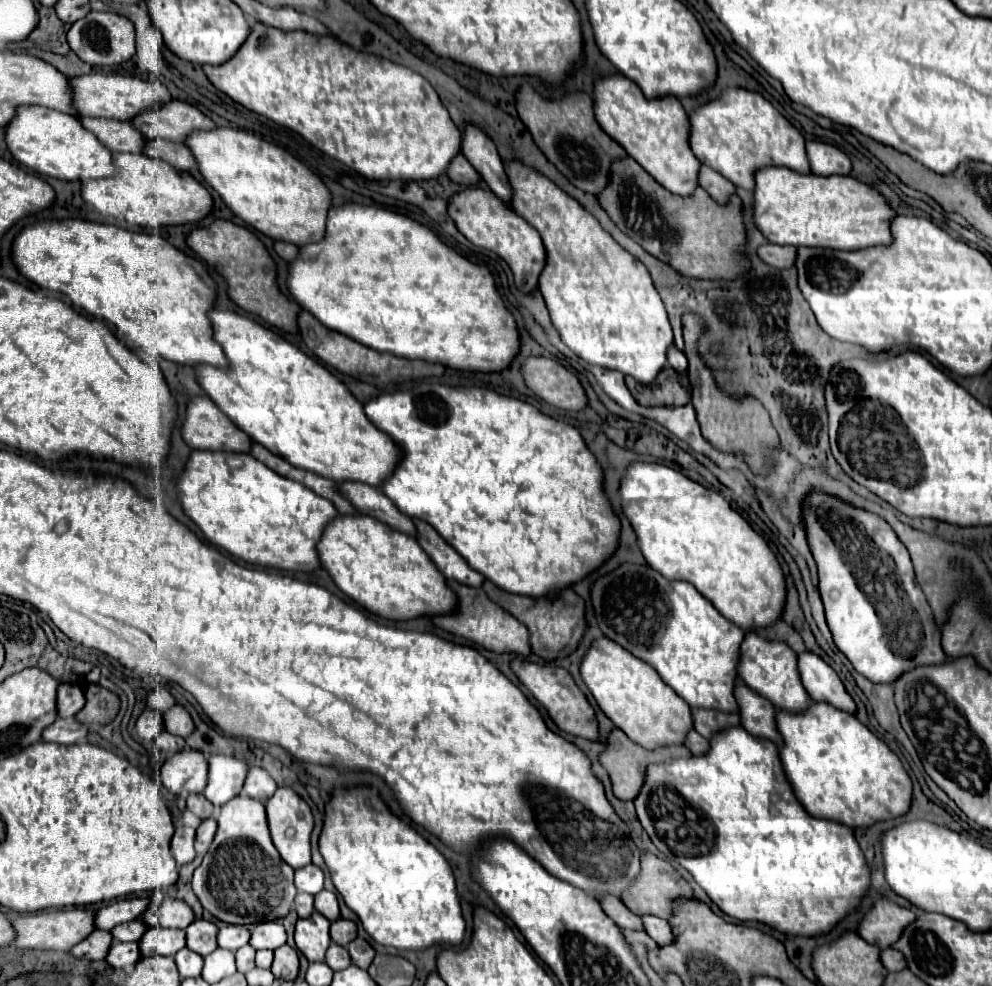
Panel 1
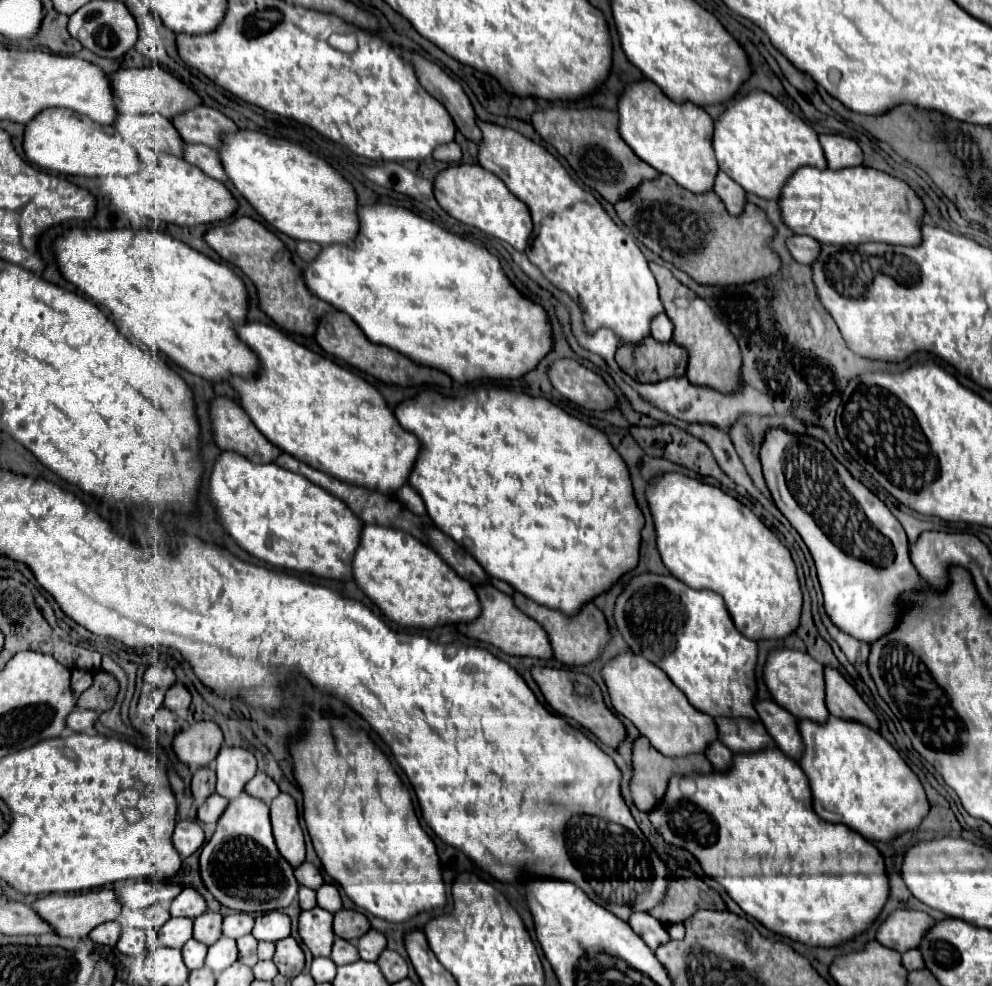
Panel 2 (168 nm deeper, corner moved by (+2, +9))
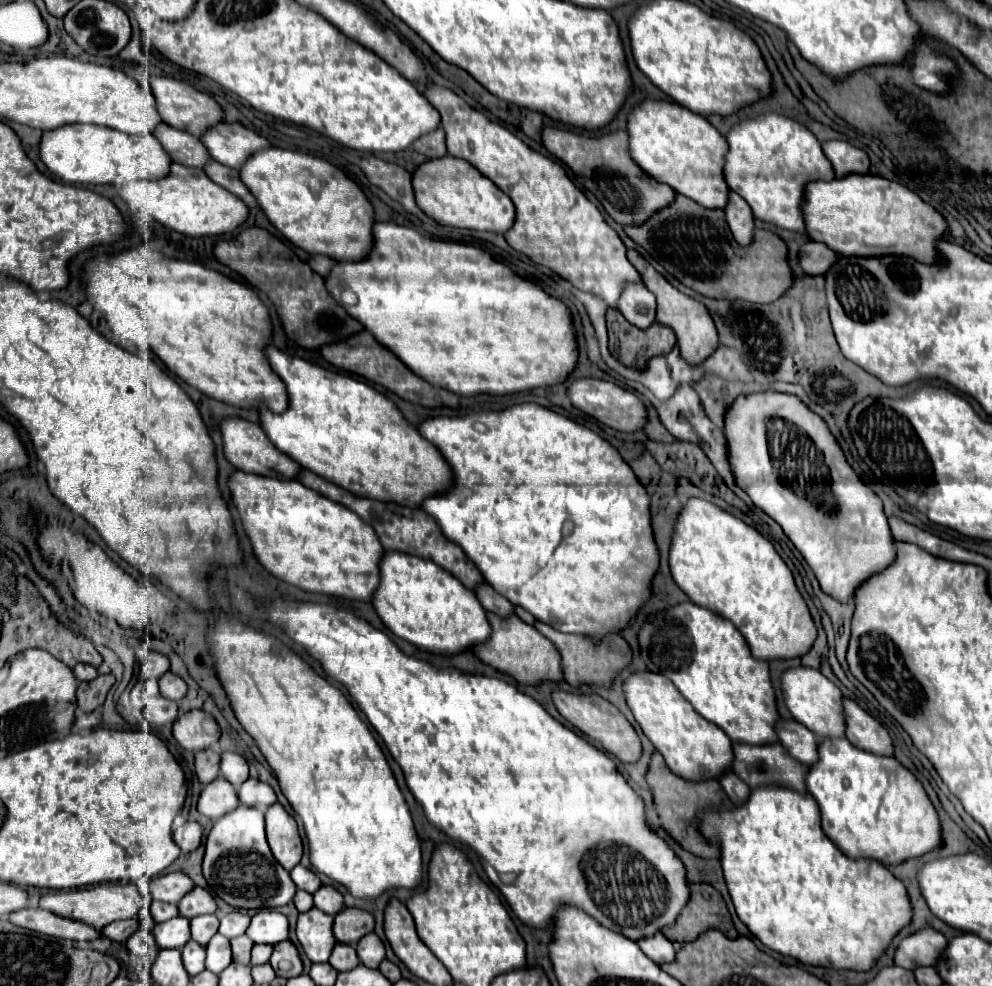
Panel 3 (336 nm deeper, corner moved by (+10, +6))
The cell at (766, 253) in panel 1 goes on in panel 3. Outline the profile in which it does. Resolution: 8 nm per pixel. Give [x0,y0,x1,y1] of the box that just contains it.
[798,242,836,276]

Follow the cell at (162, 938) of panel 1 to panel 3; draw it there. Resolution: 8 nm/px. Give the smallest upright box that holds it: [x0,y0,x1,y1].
[154,916,190,948]

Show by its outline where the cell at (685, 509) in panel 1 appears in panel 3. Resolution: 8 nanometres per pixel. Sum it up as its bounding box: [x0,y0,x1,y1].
[668,498,816,660]

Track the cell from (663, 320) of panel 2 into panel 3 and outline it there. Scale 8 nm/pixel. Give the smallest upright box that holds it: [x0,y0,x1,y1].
[620,282,656,328]

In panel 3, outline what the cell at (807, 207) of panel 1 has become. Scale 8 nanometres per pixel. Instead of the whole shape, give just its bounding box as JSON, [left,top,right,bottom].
[800,174,944,264]

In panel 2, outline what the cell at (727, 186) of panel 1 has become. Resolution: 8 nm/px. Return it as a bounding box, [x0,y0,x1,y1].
[714,171,748,217]

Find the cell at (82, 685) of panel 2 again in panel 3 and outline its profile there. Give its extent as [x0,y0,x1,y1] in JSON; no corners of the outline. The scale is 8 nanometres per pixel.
[74,664,96,682]

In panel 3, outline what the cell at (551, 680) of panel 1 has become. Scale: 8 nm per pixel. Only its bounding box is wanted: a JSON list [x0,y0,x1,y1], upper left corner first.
[552,690,642,764]

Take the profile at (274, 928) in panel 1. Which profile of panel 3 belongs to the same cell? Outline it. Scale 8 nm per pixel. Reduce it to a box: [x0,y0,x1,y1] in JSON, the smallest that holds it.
[246,910,288,944]

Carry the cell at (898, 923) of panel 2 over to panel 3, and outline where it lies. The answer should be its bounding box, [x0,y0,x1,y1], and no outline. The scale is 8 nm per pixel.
[894,928,946,968]

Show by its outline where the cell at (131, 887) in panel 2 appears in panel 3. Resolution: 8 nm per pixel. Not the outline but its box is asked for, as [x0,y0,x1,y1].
[148,872,194,904]

